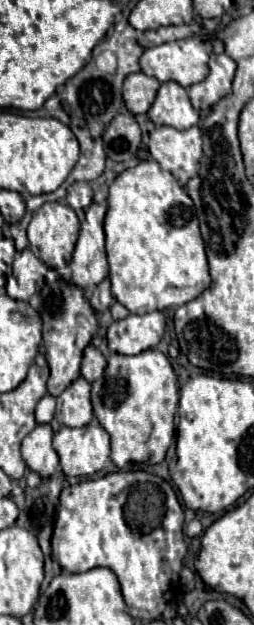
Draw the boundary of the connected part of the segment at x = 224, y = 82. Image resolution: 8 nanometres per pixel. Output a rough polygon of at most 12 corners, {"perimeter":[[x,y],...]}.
{"perimeter":[[211,54],[209,74],[189,86],[191,104],[209,110],[227,92],[237,70],[233,58]]}

